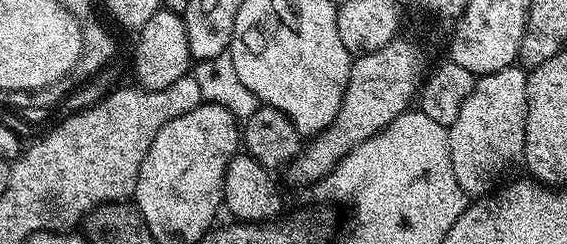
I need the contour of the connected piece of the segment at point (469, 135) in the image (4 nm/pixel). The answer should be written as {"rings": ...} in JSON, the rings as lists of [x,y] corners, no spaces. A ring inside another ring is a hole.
{"rings":[[[518,66],[479,77],[456,122],[449,125],[453,174],[467,195],[487,195],[512,164],[522,160],[527,118],[526,78],[527,73]]]}

